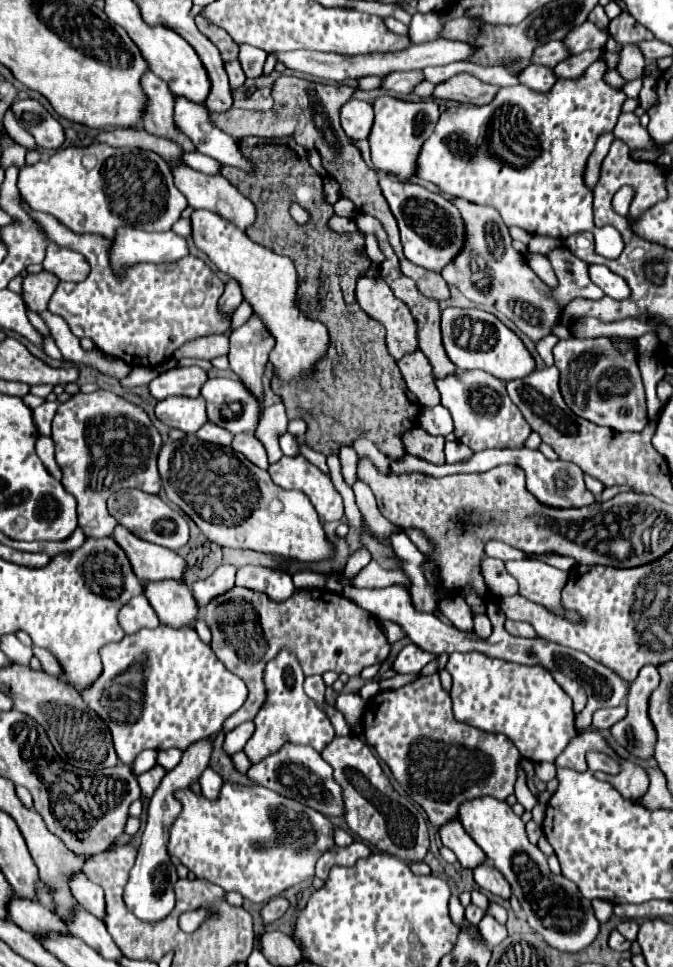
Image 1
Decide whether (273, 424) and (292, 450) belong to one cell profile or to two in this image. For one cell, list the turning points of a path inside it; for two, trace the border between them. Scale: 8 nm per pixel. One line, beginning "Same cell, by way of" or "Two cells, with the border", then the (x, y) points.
Two cells, with the border (284, 455), (282, 449), (280, 448), (279, 438), (283, 433), (286, 433), (287, 431)

